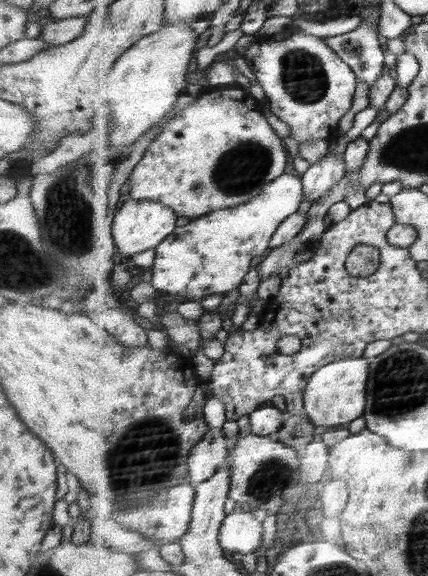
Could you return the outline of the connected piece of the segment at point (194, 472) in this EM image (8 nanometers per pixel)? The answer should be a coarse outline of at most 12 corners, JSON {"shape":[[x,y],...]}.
{"shape":[[212,427],[193,449],[189,482],[198,487],[229,457],[223,427]]}

